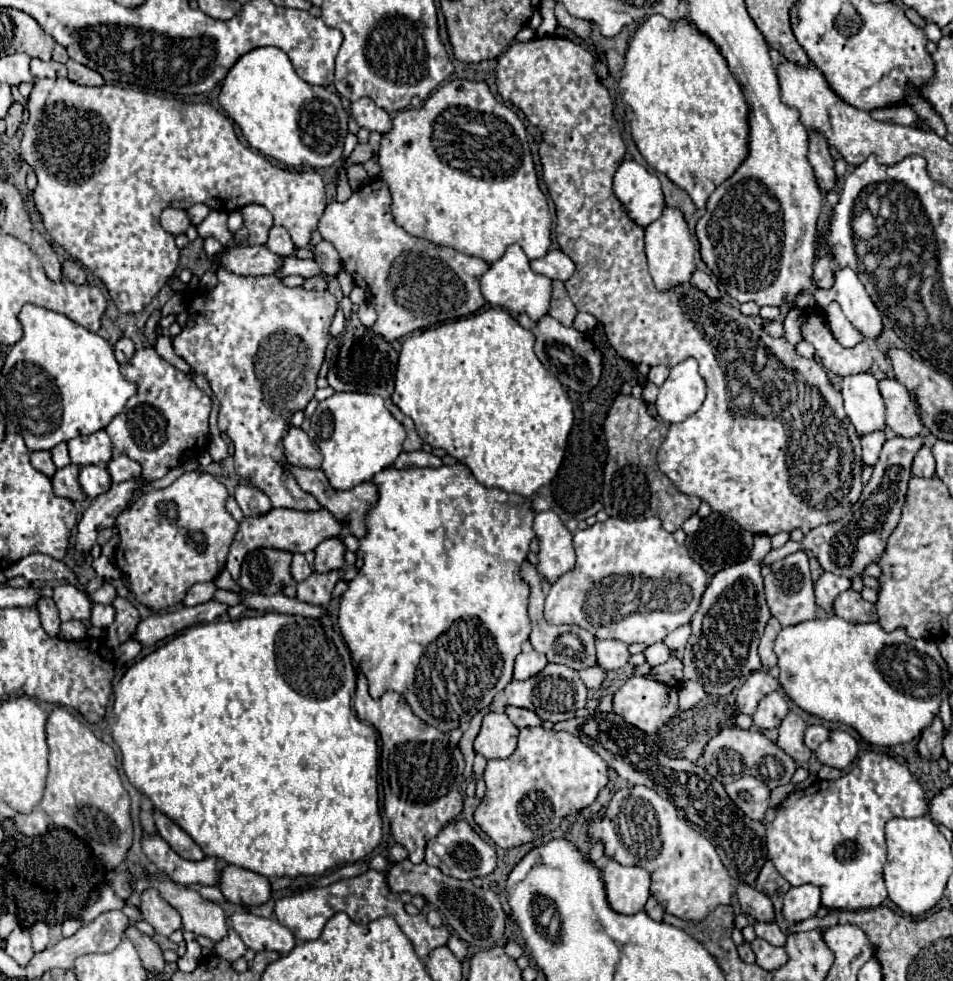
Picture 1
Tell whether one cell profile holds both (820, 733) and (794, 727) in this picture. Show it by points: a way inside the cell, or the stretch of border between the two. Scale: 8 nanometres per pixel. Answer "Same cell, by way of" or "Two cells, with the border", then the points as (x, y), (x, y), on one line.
Two cells, with the border (807, 727), (807, 730), (805, 731), (803, 737), (803, 741), (804, 744), (814, 753)

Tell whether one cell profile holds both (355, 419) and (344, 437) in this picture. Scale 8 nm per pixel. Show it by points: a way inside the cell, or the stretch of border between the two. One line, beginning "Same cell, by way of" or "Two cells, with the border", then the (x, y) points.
Same cell, by way of (344, 436)

